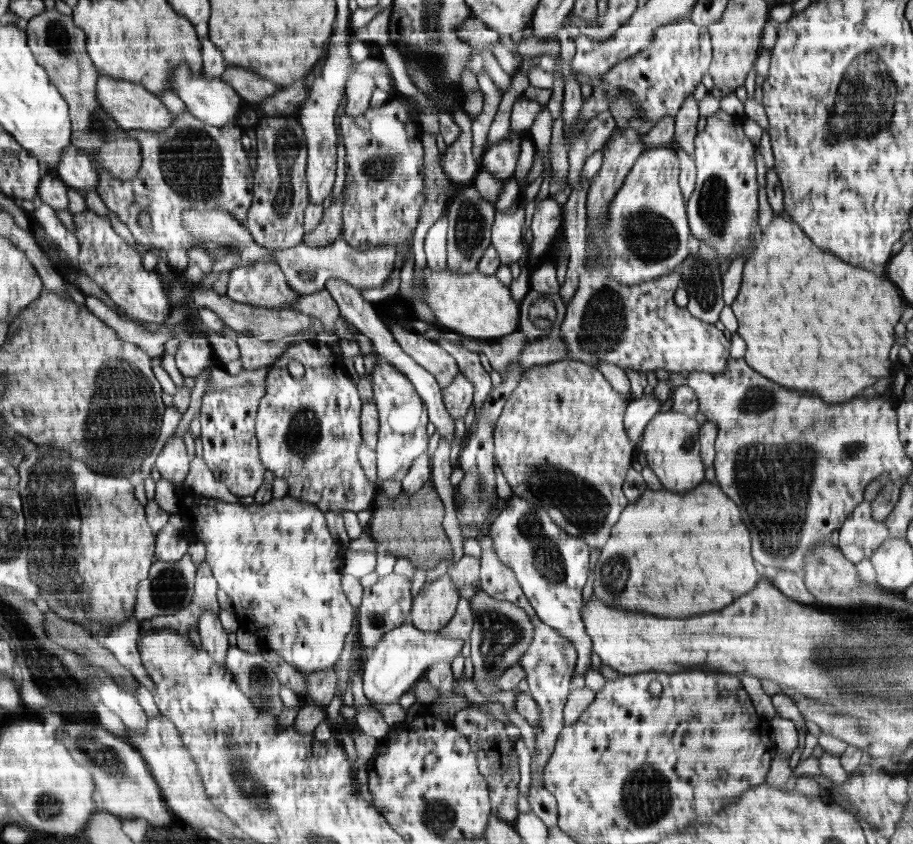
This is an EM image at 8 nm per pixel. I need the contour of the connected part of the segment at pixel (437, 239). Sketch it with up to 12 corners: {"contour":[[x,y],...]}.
{"contour":[[447,218],[430,227],[425,241],[427,267],[447,270]]}

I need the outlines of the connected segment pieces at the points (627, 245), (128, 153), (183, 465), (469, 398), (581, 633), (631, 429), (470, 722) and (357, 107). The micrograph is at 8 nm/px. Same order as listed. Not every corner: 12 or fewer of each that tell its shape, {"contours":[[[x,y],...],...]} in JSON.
{"contours":[[[644,150],[588,241],[624,285],[688,256],[678,156]],[[45,9],[27,21],[37,61],[69,103],[73,146],[137,178],[141,144],[97,100],[86,33]],[[172,434],[155,466],[161,478],[183,484],[190,460],[182,438]],[[458,373],[441,391],[454,419],[473,405],[474,387]],[[513,494],[489,528],[540,620],[592,664],[589,544]],[[652,392],[630,401],[625,428],[639,444],[662,402]],[[462,709],[451,722],[477,751],[496,818],[518,818],[520,768],[505,724]],[[366,72],[346,84],[346,114],[364,115],[376,85]]]}

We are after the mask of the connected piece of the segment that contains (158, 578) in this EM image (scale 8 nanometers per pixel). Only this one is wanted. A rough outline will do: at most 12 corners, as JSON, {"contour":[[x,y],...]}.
{"contour":[[188,553],[155,560],[138,583],[141,622],[182,611],[193,599],[196,570]]}

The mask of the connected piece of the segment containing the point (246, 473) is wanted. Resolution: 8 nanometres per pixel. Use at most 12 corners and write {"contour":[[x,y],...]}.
{"contour":[[265,383],[210,388],[199,420],[203,459],[237,497],[264,466],[256,420]]}

